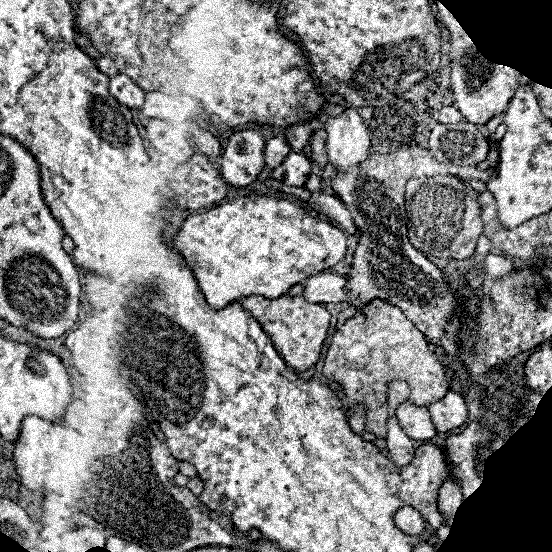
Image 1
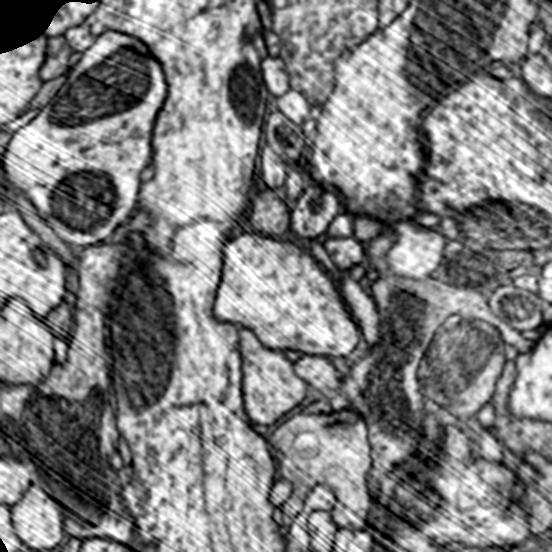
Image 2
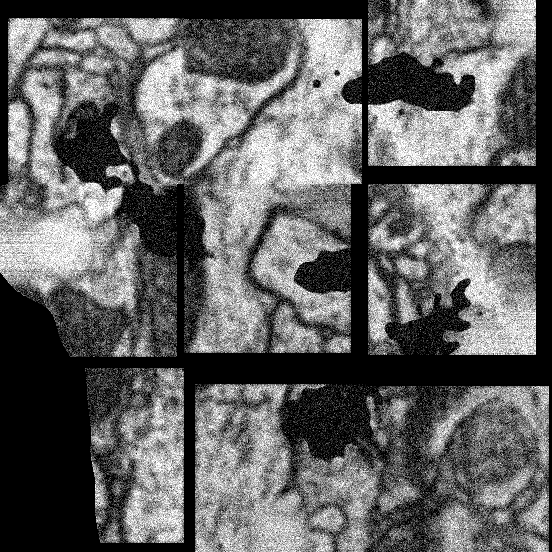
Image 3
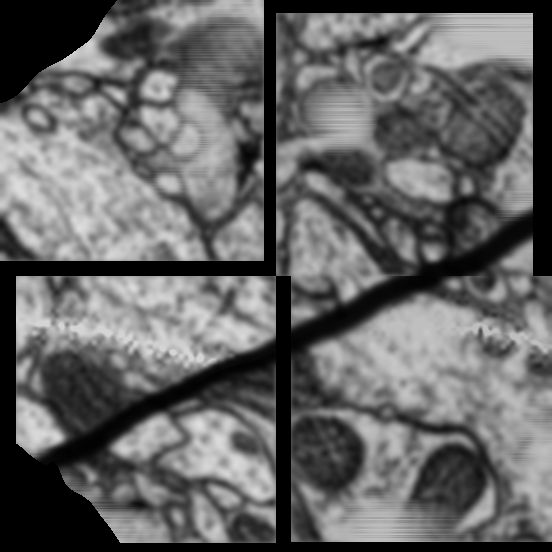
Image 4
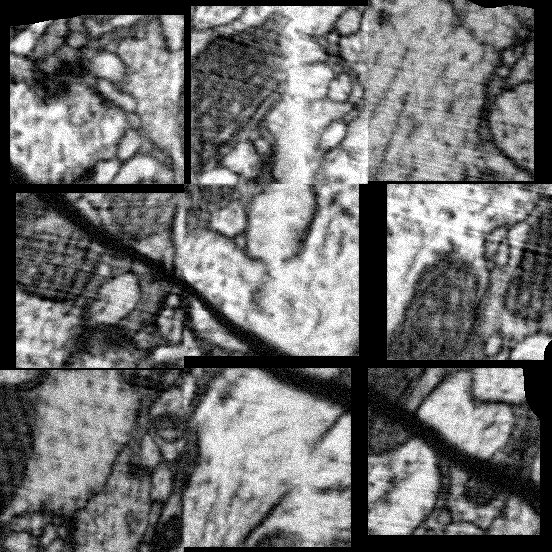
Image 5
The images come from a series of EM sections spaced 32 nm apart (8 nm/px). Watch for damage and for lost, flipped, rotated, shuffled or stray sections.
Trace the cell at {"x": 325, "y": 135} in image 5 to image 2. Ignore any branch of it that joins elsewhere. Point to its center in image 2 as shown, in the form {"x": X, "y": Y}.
{"x": 278, "y": 493}

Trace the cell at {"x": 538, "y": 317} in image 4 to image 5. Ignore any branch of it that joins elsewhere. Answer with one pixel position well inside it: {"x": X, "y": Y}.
{"x": 161, "y": 482}

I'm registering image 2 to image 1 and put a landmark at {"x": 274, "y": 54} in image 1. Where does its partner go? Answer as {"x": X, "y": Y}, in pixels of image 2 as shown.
{"x": 396, "y": 146}

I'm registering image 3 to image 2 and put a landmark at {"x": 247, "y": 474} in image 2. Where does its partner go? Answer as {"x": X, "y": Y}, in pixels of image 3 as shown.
{"x": 257, "y": 479}

